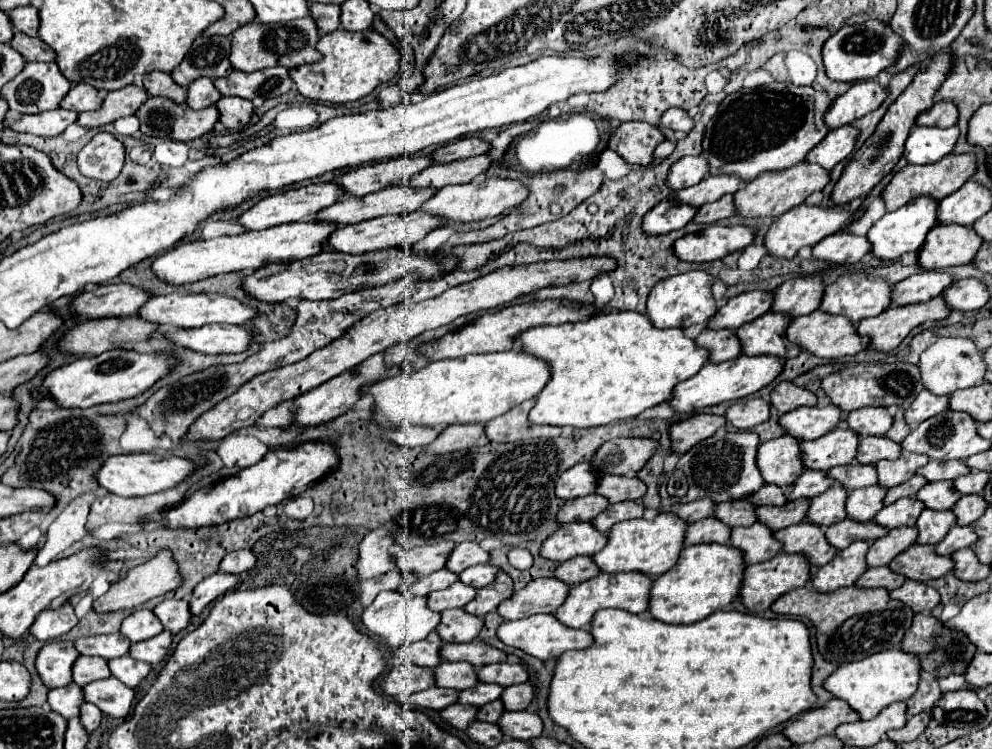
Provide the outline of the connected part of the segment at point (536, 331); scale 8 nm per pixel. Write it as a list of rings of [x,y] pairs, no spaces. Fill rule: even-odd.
[[[639,312],[593,314],[579,322],[531,328],[521,332],[513,344],[517,344],[521,352],[547,362],[551,368],[551,378],[535,396],[535,406],[529,412],[529,422],[537,426],[591,428],[621,418],[633,418],[643,410],[669,400],[673,386],[691,378],[707,362],[707,354],[703,354],[703,350],[699,350],[683,330],[659,330],[651,326],[645,314]]]

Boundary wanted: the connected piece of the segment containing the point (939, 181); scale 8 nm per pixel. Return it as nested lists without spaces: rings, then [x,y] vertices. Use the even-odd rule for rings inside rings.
[[[947,154],[945,158],[941,158],[935,164],[927,164],[927,166],[911,166],[907,164],[903,170],[899,170],[893,180],[885,186],[881,198],[887,206],[887,212],[893,212],[901,206],[905,206],[907,202],[919,198],[919,196],[927,196],[933,200],[943,200],[945,196],[949,196],[951,192],[959,190],[975,172],[975,156],[973,154]]]

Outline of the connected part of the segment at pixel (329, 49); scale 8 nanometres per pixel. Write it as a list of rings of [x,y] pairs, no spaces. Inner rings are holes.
[[[343,28],[325,34],[317,50],[323,58],[315,64],[305,64],[291,70],[291,78],[297,84],[299,92],[317,102],[331,102],[331,104],[345,104],[361,100],[363,96],[371,94],[379,84],[391,82],[401,68],[401,54],[399,50],[377,30],[363,30],[359,34],[347,32]]]

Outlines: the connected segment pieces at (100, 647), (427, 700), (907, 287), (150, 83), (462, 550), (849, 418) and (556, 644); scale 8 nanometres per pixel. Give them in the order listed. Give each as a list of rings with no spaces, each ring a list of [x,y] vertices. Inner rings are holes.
[[[117,632],[117,634],[101,634],[101,636],[89,636],[89,638],[79,638],[75,642],[79,654],[87,654],[87,656],[103,656],[107,660],[111,658],[119,658],[125,656],[131,648],[131,642],[127,642],[127,638]]]
[[[433,686],[431,690],[423,690],[419,694],[411,694],[407,698],[407,702],[413,708],[435,708],[435,710],[443,710],[445,706],[451,706],[457,700],[459,700],[459,690],[439,688],[439,686]]]
[[[919,272],[901,280],[891,290],[891,306],[909,306],[929,302],[931,298],[939,296],[953,278],[945,272]]]
[[[161,70],[147,74],[145,90],[151,96],[165,96],[165,98],[171,98],[173,102],[185,102],[185,98],[187,98],[187,88],[177,86],[173,82],[173,78],[167,72],[161,72]]]
[[[461,542],[451,552],[451,558],[447,560],[447,568],[459,574],[469,566],[487,564],[487,562],[489,562],[489,552],[485,552],[477,542]]]
[[[865,406],[859,410],[853,410],[845,416],[845,422],[851,430],[857,434],[871,434],[871,436],[883,436],[893,426],[893,416],[883,406]]]
[[[535,614],[523,620],[513,620],[513,622],[503,622],[497,630],[497,636],[513,648],[521,648],[523,652],[539,658],[539,660],[549,660],[557,658],[559,654],[567,650],[583,650],[593,644],[593,634],[583,628],[567,628],[563,626],[555,614]]]

